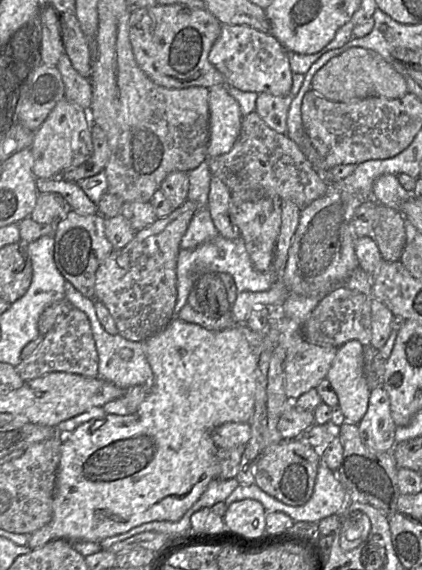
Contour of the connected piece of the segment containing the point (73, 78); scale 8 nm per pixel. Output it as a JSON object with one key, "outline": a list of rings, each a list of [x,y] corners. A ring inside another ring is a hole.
{"outline":[[[65,52],[59,58],[56,67],[62,76],[65,98],[71,103],[88,110],[92,98],[90,78],[82,76],[75,70]]]}

